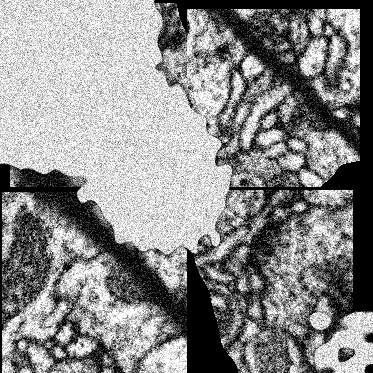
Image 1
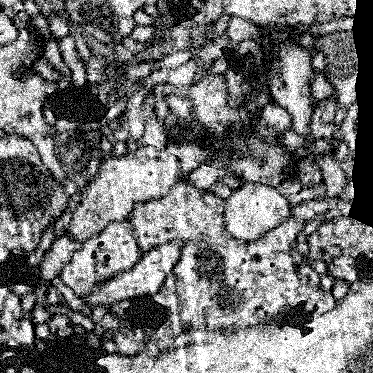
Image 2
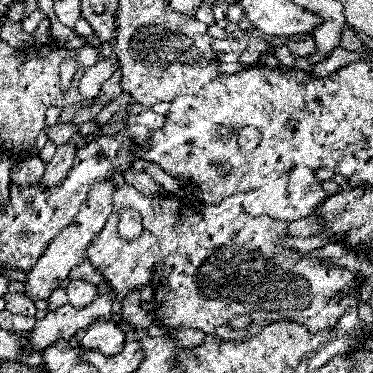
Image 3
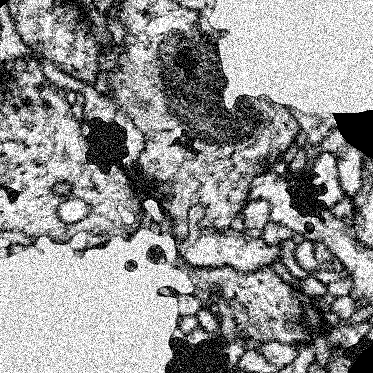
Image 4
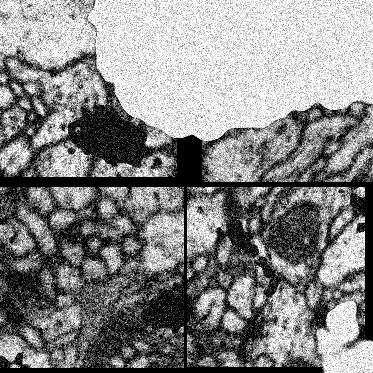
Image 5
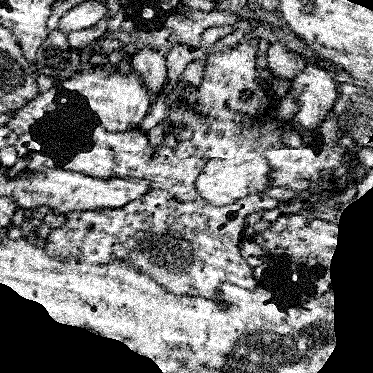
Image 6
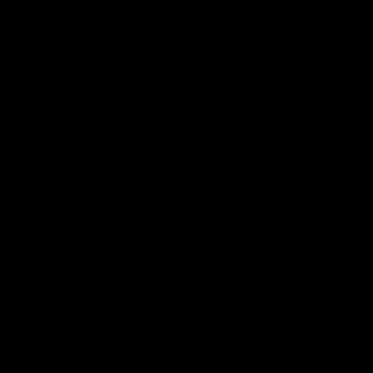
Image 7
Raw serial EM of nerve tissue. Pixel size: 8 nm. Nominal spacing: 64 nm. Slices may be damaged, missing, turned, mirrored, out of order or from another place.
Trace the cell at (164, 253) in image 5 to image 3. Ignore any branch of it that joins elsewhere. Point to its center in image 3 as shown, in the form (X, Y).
(66, 252)

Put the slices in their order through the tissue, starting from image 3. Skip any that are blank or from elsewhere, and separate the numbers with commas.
3, 4, 1, 6, 2, 5

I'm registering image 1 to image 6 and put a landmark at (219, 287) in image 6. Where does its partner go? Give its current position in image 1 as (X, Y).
(87, 291)

